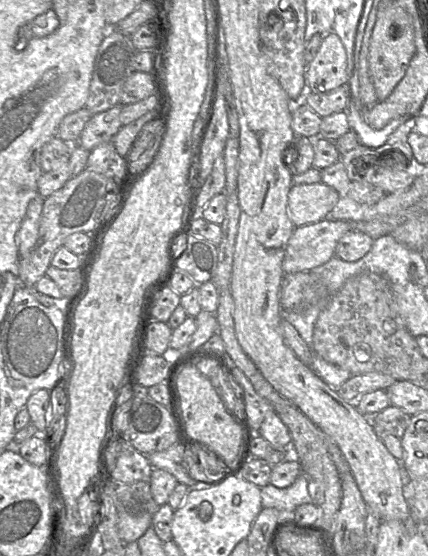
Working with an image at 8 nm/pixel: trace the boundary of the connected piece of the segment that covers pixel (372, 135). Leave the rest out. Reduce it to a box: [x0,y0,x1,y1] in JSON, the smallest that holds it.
[346,105,412,148]

